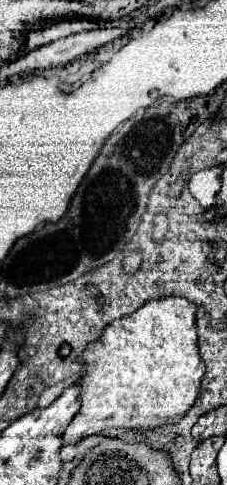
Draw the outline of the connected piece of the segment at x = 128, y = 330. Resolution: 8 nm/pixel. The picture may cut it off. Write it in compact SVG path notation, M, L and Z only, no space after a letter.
M163 297L157 301L145 303L133 315L121 317L105 327L99 341L91 343L87 351L81 355L85 361L85 373L79 381L81 387L81 409L67 427L63 435L63 443L79 443L83 437L107 433L113 427L123 429L159 429L167 423L177 423L187 411L195 405L199 397L201 379L205 375L205 365L199 355L197 345L197 325L195 325L197 305L189 303L181 297Z

